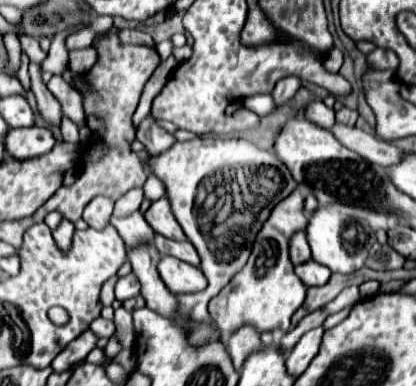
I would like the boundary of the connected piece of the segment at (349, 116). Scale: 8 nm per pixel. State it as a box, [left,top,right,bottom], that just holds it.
[336,108,358,126]

